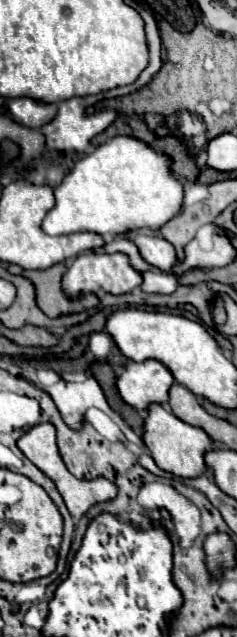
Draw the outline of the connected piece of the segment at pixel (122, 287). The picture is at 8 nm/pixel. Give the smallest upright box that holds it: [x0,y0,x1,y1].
[62,251,142,297]

